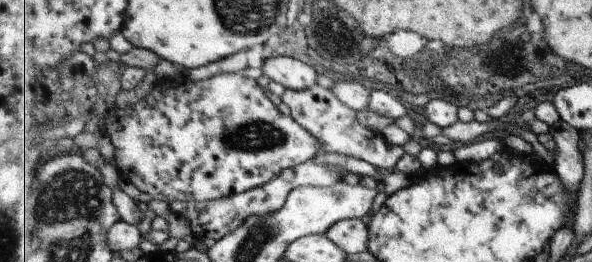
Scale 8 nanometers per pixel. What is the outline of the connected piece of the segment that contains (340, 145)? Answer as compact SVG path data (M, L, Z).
M316 83L314 87L304 91L286 88L280 97L291 110L290 115L316 135L316 139L322 143L322 149L326 153L340 153L346 157L362 159L378 171L385 173L396 171L398 161L404 157L404 147L391 144L382 133L364 127L358 121L358 113L348 105L344 105L330 89Z

